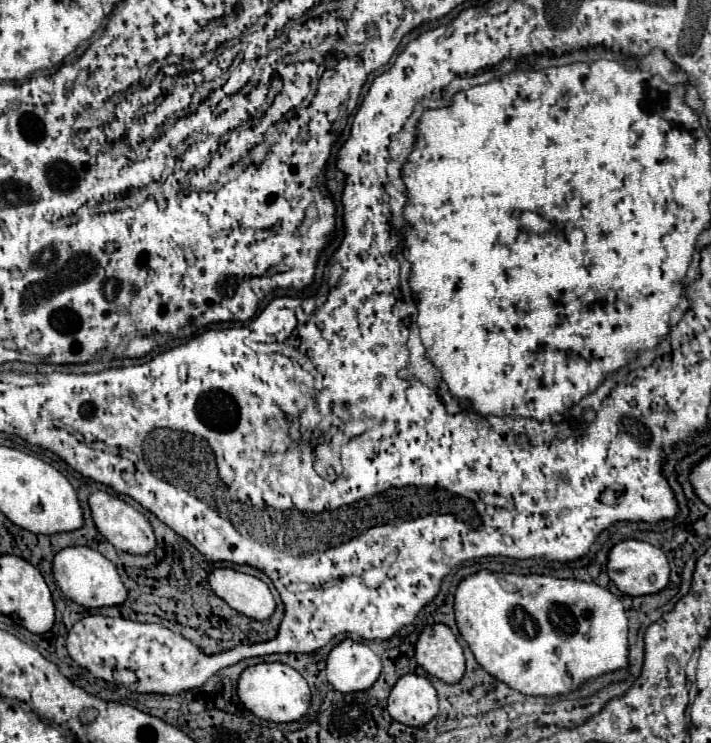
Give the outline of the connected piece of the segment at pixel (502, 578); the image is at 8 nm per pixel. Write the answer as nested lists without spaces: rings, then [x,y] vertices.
[[[479,571],[463,579],[455,593],[455,619],[477,663],[513,691],[533,697],[567,695],[581,685],[629,665],[627,615],[623,603],[607,589],[547,575],[501,575]]]

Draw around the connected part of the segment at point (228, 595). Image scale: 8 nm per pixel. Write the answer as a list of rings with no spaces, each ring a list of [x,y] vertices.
[[[215,569],[209,575],[209,585],[227,605],[251,619],[265,621],[275,611],[275,597],[267,583],[253,575],[235,569]]]

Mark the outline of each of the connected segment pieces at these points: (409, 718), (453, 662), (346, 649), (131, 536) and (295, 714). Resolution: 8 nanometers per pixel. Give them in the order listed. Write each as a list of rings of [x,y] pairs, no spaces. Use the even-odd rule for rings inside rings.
[[[407,673],[391,689],[387,711],[407,727],[423,727],[437,713],[437,693],[427,677]]]
[[[447,625],[425,627],[415,645],[417,663],[447,685],[459,683],[465,673],[463,649]]]
[[[345,639],[329,653],[325,673],[335,691],[367,691],[381,675],[381,659],[369,645]]]
[[[97,491],[89,497],[89,507],[93,513],[93,521],[99,529],[99,533],[117,549],[123,553],[131,553],[131,555],[147,555],[149,551],[155,549],[157,539],[153,533],[153,527],[149,523],[149,519],[137,511],[133,505],[129,505],[127,501],[123,501],[117,495],[109,495],[105,491]]]
[[[259,663],[247,667],[239,677],[237,693],[241,703],[251,713],[255,713],[259,719],[273,721],[273,723],[299,721],[311,705],[311,691],[307,681],[301,677],[301,673],[297,673],[293,667],[285,663]]]

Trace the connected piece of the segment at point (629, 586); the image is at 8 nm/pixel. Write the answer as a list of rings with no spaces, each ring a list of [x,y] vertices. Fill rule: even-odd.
[[[627,539],[617,543],[611,551],[609,551],[609,561],[607,561],[607,573],[611,577],[611,581],[617,585],[617,589],[625,595],[631,597],[641,597],[641,595],[653,595],[659,593],[667,587],[669,583],[669,563],[665,553],[649,543],[643,541],[635,541],[635,539]]]

